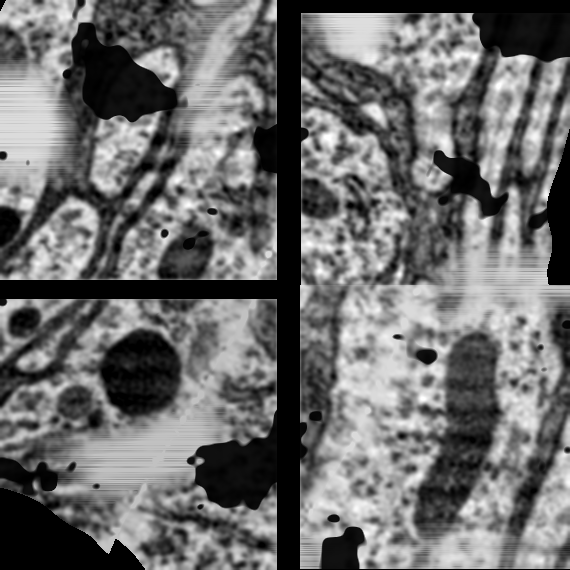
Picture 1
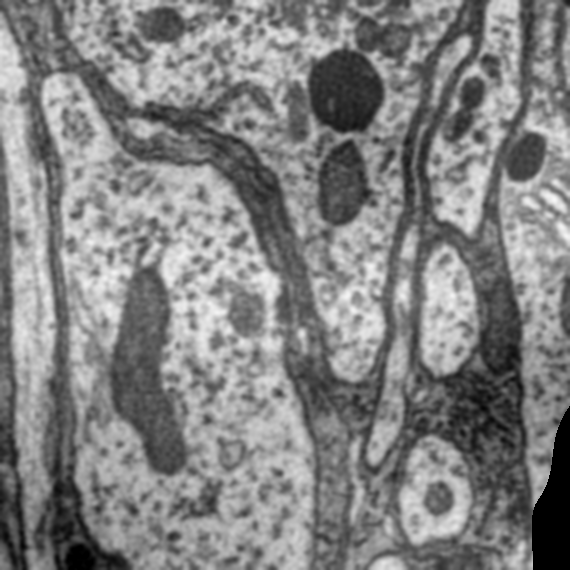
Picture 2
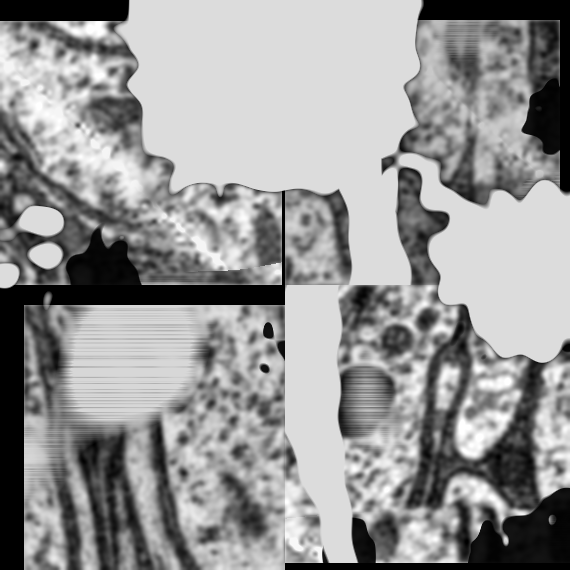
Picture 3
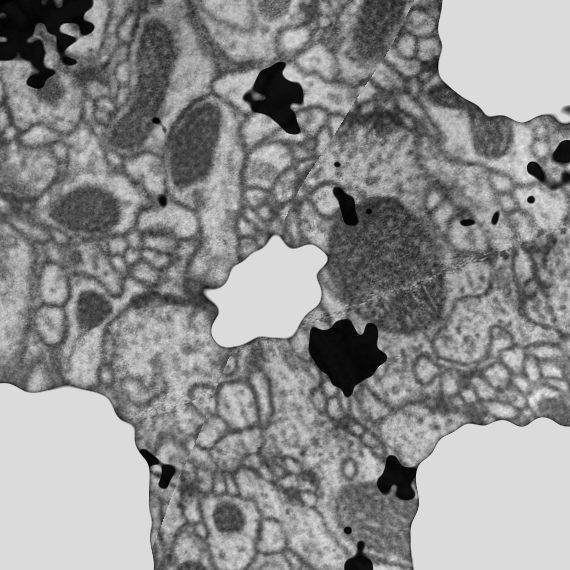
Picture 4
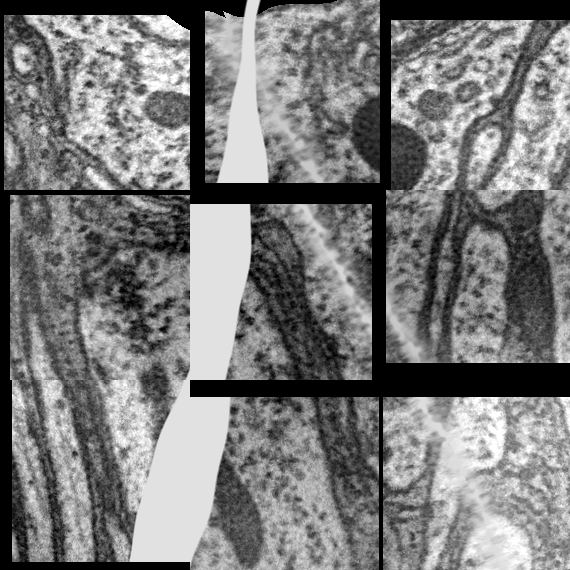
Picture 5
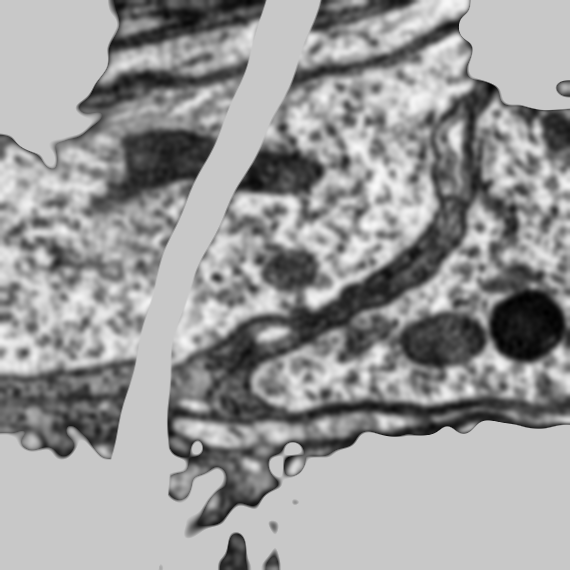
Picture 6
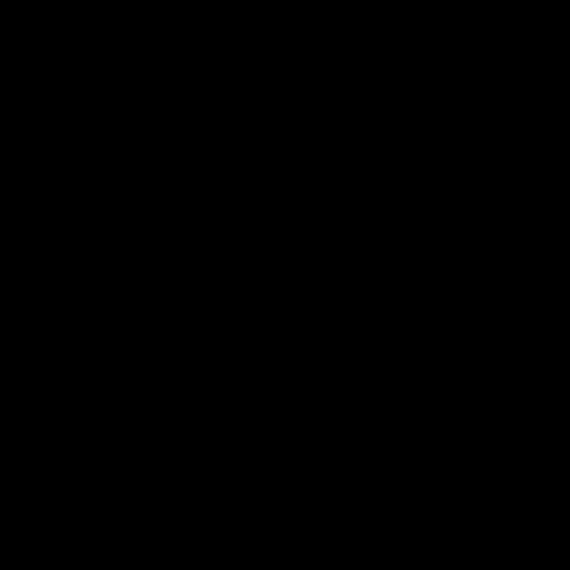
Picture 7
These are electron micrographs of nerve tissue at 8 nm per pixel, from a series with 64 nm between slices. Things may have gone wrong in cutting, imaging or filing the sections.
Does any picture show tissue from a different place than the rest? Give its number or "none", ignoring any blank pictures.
4

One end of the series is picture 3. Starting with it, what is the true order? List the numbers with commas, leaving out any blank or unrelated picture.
3, 5, 1, 2, 6

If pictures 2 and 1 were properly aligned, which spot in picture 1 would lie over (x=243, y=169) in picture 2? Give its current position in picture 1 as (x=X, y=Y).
(x=269, y=322)

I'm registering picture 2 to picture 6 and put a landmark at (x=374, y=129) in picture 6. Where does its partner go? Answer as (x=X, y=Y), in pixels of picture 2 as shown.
(x=118, y=213)

